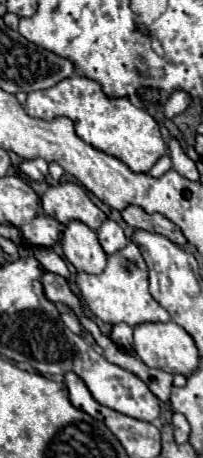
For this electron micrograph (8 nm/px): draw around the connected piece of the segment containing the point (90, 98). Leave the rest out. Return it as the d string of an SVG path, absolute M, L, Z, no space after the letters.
M72 76L48 90L36 90L28 94L26 112L42 120L52 120L60 116L70 118L76 124L76 134L86 144L118 160L124 160L124 164L132 172L148 172L166 152L166 142L160 134L160 126L146 110L134 106L128 98L108 98L96 82L84 76Z

